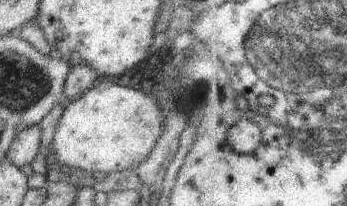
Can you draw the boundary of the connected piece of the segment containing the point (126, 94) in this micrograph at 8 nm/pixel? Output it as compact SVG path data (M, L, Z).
M105 80L63 110L52 145L59 161L71 168L91 170L96 175L135 170L151 154L162 129L162 110L153 94Z

